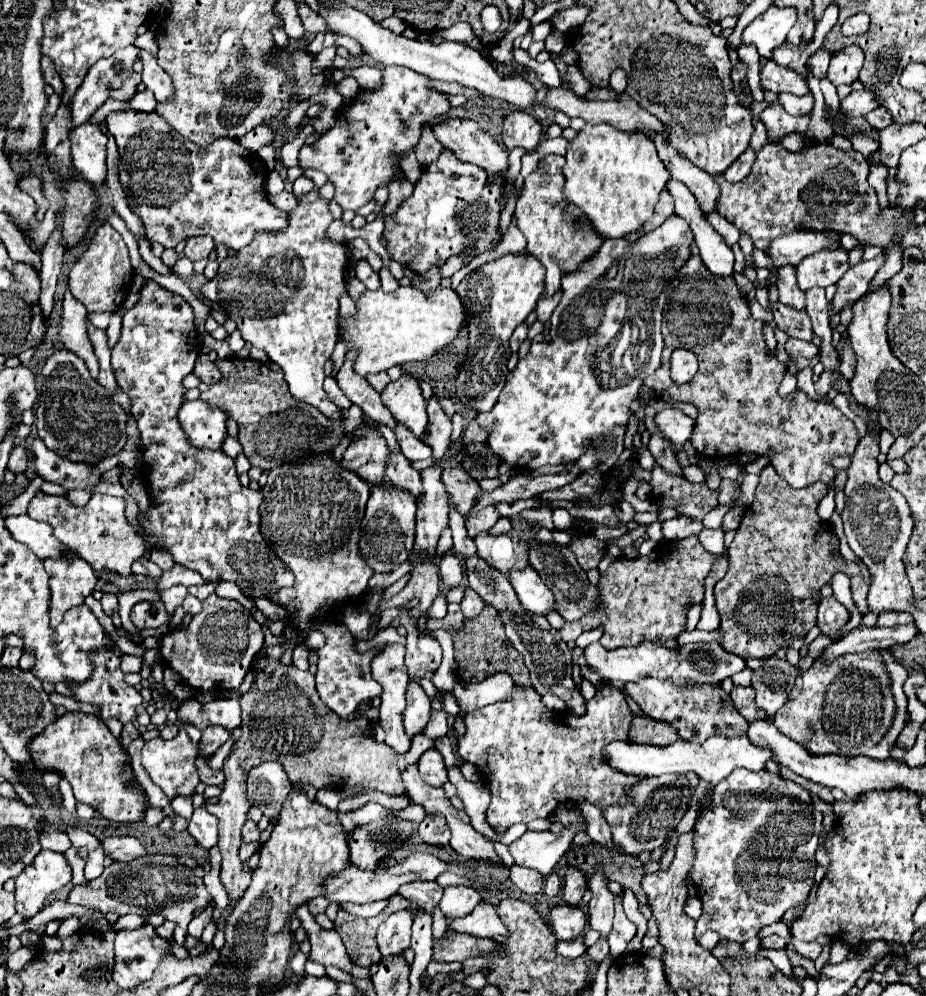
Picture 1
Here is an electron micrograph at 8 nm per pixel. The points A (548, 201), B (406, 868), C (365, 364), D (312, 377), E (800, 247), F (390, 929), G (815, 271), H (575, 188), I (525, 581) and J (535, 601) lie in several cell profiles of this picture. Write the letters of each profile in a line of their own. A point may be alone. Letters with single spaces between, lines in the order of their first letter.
A
B
C
D
E
F
G
H
I J

